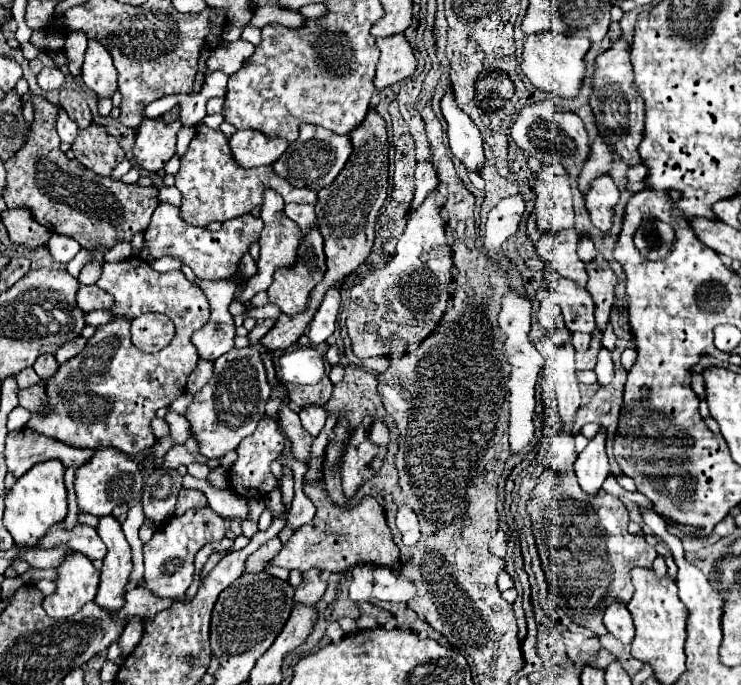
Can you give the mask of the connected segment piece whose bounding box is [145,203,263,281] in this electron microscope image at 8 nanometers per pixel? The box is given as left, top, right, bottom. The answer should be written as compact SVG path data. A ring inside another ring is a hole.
M159 203L155 209L151 223L145 231L145 245L155 247L159 251L159 257L169 255L179 259L183 265L189 265L193 273L199 279L231 279L237 273L237 265L243 253L247 253L249 243L259 239L259 233L263 229L263 221L253 215L241 215L235 219L229 219L223 223L219 231L209 231L205 227L189 225L181 219L179 207L169 203Z

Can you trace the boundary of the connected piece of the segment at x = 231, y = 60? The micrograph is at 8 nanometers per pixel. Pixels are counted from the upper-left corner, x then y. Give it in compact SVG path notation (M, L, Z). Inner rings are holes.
M243 39L223 43L217 49L211 49L205 75L213 73L215 69L227 75L233 75L237 69L241 69L241 65L249 59L249 55L253 55L253 51L255 51L255 45L249 45L249 41L243 41Z

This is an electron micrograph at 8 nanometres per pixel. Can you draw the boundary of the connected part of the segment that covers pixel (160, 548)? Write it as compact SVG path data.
M189 509L181 517L171 517L165 529L155 531L153 539L143 545L145 557L145 587L157 597L175 597L181 599L189 585L193 583L195 567L193 559L197 551L211 541L225 537L225 521L211 509Z

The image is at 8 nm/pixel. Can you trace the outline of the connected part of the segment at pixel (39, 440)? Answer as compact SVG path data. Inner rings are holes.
M29 429L13 431L5 439L5 463L15 477L21 477L35 463L47 459L61 459L63 465L69 467L83 465L91 455L93 449L73 449L69 445L63 445L61 441L33 433Z

